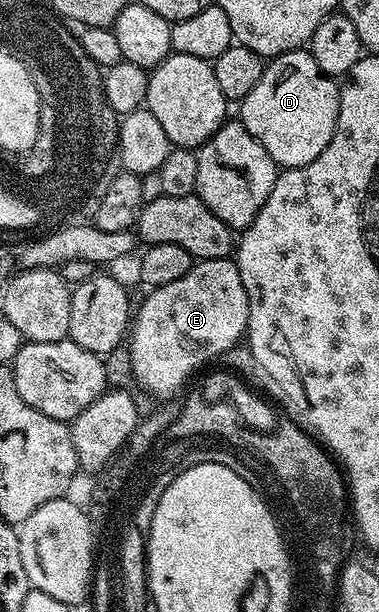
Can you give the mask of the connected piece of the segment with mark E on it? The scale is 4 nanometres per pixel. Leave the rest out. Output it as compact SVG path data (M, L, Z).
M234 258L196 262L185 277L150 288L146 293L129 328L129 371L160 394L172 390L178 396L184 390L183 382L202 363L225 354L238 339L240 342L246 336L249 301Z

